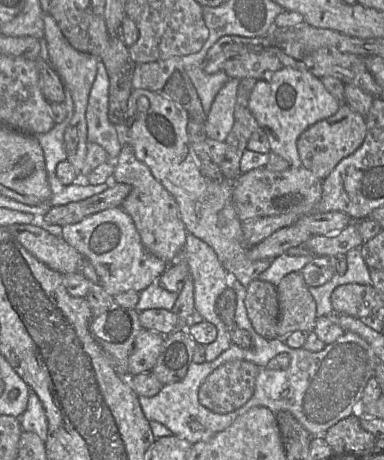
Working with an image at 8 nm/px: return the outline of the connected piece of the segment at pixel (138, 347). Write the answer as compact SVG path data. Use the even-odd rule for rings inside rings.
M143 330L135 339L128 358L129 376L151 372L162 350L165 337L155 331Z

